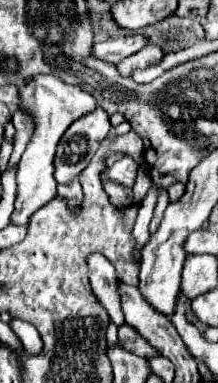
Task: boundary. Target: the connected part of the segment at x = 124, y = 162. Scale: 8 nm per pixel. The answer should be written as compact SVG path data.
M123 156L103 172L103 178L117 182L125 188L133 188L135 178L137 178L137 170L139 170L139 164L131 156Z

